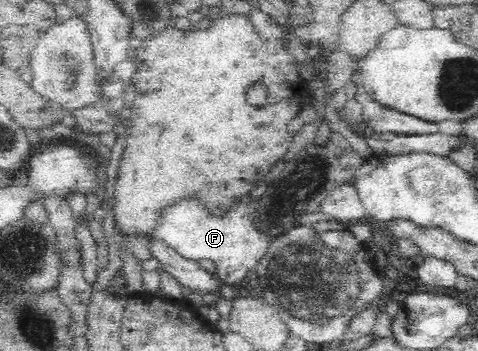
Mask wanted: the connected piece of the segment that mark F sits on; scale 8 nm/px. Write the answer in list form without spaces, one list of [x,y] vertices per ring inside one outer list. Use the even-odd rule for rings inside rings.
[[[178,202],[174,204],[174,208],[170,206],[158,217],[155,223],[156,237],[184,258],[211,260],[217,268],[220,280],[228,286],[234,286],[248,278],[248,272],[256,266],[258,259],[267,253],[271,241],[268,234],[252,226],[250,214],[242,204],[246,202],[240,202],[240,206],[228,210],[230,214],[226,214],[224,218],[212,218],[202,210],[200,202]]]

